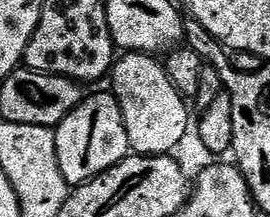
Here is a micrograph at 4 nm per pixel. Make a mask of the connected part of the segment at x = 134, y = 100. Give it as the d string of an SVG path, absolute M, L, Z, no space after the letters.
M125 52L114 61L111 71L111 79L113 78L113 87L111 93L117 99L117 103L121 106L123 112L123 124L127 128L127 136L129 137L129 148L133 154L167 154L172 155L173 149L180 144L185 138L185 133L190 133L191 118L189 122L189 110L186 99L181 97L181 93L175 88L175 84L171 84L171 80L167 76L164 65L154 55L151 54L135 54Z

